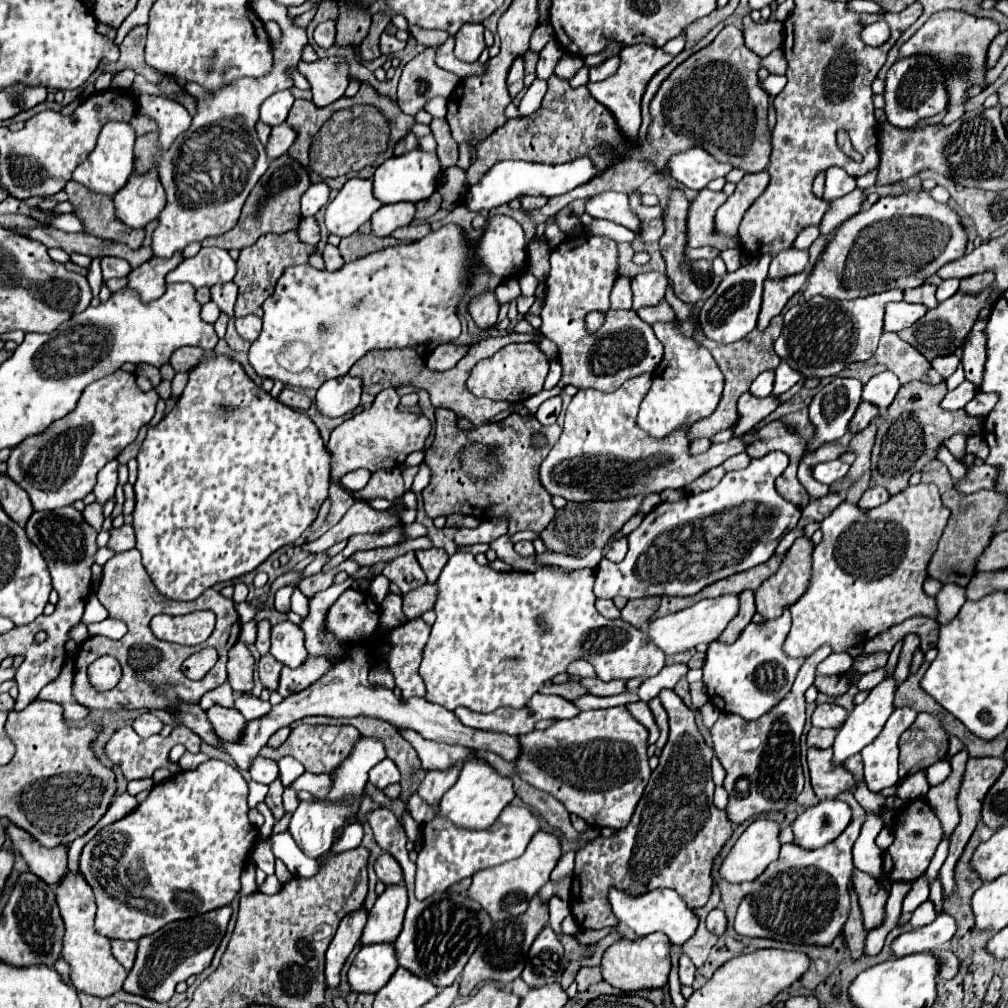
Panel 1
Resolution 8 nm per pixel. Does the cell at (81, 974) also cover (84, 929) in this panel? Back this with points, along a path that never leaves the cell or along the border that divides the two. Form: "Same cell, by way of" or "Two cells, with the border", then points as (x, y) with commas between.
Same cell, by way of (83, 952)

